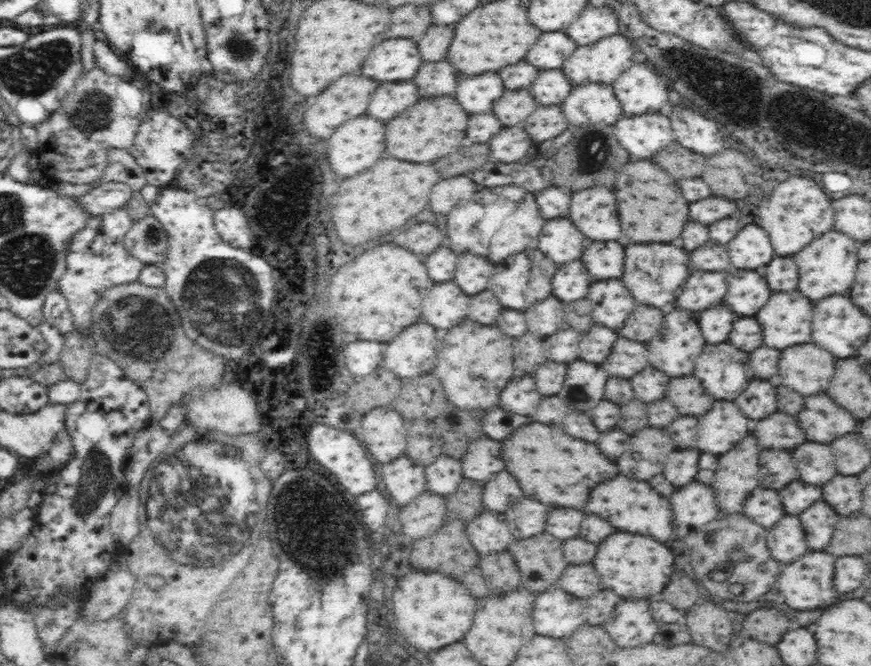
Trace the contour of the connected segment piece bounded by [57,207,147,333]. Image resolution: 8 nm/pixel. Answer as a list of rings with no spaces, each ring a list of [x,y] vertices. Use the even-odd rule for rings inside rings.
[[[125,207],[116,209],[108,214],[90,217],[86,226],[69,240],[67,269],[57,285],[67,298],[74,326],[83,331],[92,333],[92,308],[100,294],[110,286],[138,281],[142,268],[147,265],[132,256],[124,246],[125,234],[130,231],[133,222]]]

